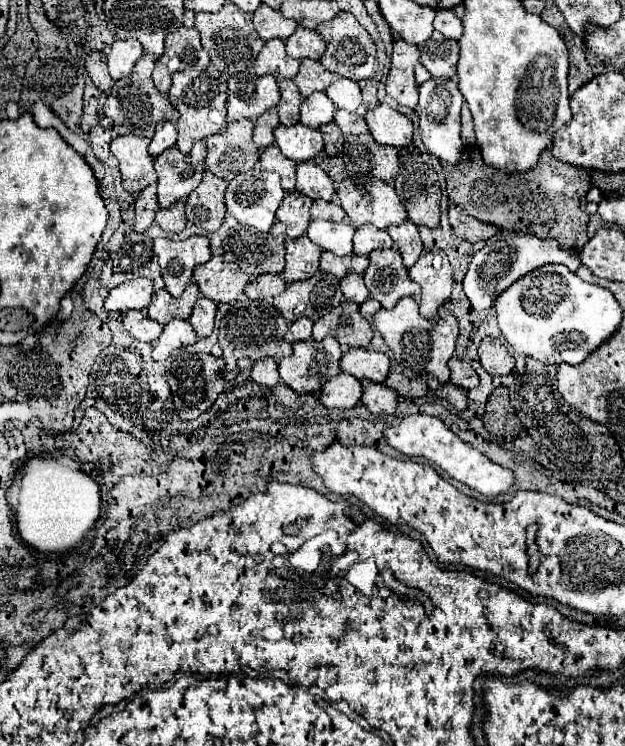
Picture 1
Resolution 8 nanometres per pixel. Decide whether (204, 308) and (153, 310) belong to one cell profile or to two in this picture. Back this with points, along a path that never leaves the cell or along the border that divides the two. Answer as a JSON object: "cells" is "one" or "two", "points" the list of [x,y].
{"cells":"two","points":[[188,319],[191,315],[191,312],[193,311],[193,308],[195,307],[195,302],[197,302],[200,295]]}

